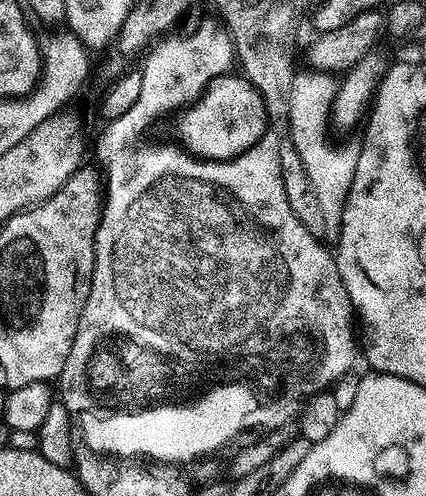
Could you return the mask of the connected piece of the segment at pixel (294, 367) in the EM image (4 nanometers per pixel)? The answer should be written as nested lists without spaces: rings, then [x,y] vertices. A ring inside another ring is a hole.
[[[214,18],[207,19],[196,31],[191,31],[188,35],[175,35],[172,39],[165,39],[161,43],[156,42],[151,52],[147,55],[147,60],[141,64],[143,76],[141,77],[141,94],[137,96],[137,101],[133,104],[133,109],[125,113],[125,117],[117,117],[106,124],[107,127],[99,135],[99,144],[95,151],[99,154],[99,159],[103,162],[102,170],[105,172],[105,198],[103,201],[103,215],[99,218],[99,228],[95,234],[95,268],[91,282],[95,284],[95,291],[89,289],[89,297],[83,306],[83,312],[77,325],[75,340],[71,342],[69,357],[65,357],[65,365],[61,369],[57,380],[57,395],[61,399],[67,395],[70,400],[64,403],[67,411],[72,418],[80,425],[92,423],[89,431],[96,430],[96,420],[99,424],[99,433],[107,435],[107,429],[103,426],[117,425],[119,439],[125,439],[125,443],[131,443],[131,457],[141,457],[148,455],[148,460],[162,461],[167,465],[176,465],[182,459],[195,459],[198,455],[207,455],[210,451],[215,451],[218,447],[223,447],[239,430],[247,431],[250,427],[263,427],[262,429],[274,429],[284,427],[296,418],[300,413],[301,404],[304,399],[316,392],[322,392],[330,388],[338,379],[352,370],[355,363],[355,335],[351,332],[351,315],[353,319],[353,308],[351,298],[341,281],[341,273],[335,264],[335,256],[330,250],[326,251],[322,247],[320,240],[310,235],[305,225],[294,215],[293,209],[287,200],[285,185],[283,184],[282,165],[279,160],[280,136],[275,133],[264,133],[260,139],[253,144],[249,150],[234,159],[201,159],[186,150],[175,147],[162,147],[159,143],[138,143],[135,138],[146,129],[147,125],[155,116],[175,105],[188,104],[191,100],[198,98],[203,92],[203,88],[220,73],[227,73],[232,70],[236,62],[235,42],[222,22]],[[95,335],[101,335],[101,345],[107,345],[105,353],[150,353],[149,349],[141,349],[135,341],[155,343],[161,351],[167,351],[175,363],[169,363],[168,368],[159,366],[159,362],[151,363],[151,383],[143,383],[143,387],[131,387],[129,391],[123,393],[79,393],[79,375],[83,375],[83,359],[87,359],[87,351],[91,351],[91,343],[95,343]],[[215,363],[223,363],[223,371],[215,371]],[[215,379],[235,379],[235,383],[243,383],[243,387],[231,387],[235,395],[223,395],[231,407],[227,407],[227,415],[223,411],[155,411],[156,407],[148,407],[147,404],[154,400],[171,401],[180,400],[181,395],[191,395],[187,387],[195,387],[195,383],[215,383]]]

